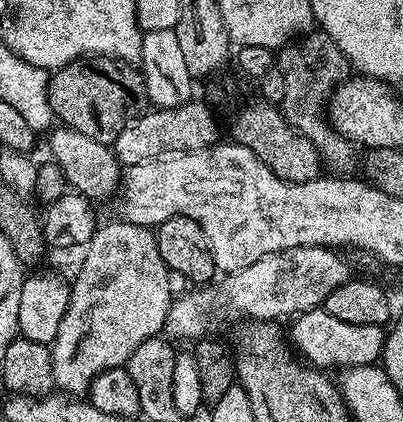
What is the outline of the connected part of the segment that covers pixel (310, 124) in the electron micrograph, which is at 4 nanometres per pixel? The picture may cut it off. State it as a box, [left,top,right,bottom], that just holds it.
[277,31,356,175]

